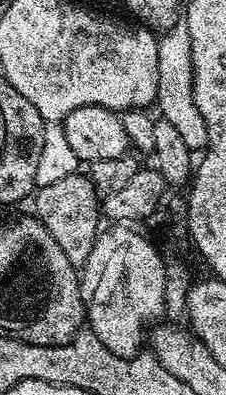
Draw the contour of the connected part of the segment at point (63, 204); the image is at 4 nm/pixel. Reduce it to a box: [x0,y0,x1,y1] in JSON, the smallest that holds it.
[33,171,100,267]

